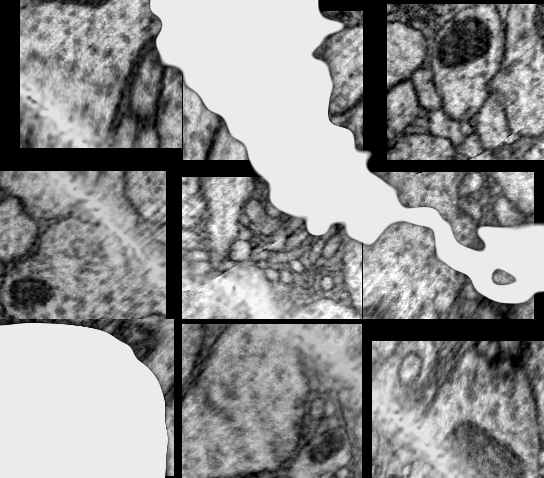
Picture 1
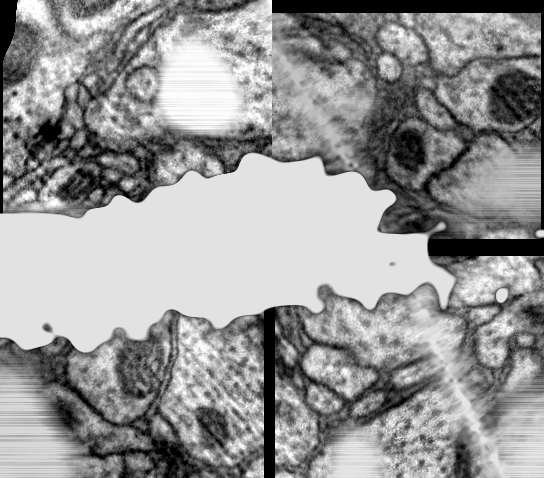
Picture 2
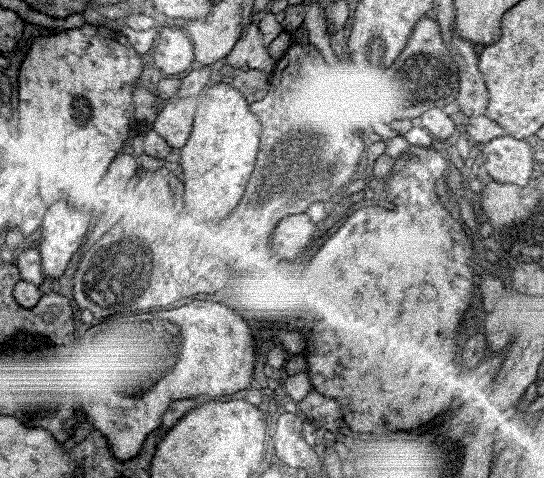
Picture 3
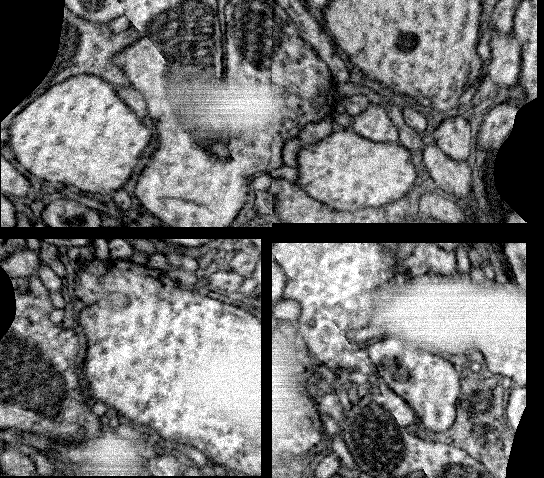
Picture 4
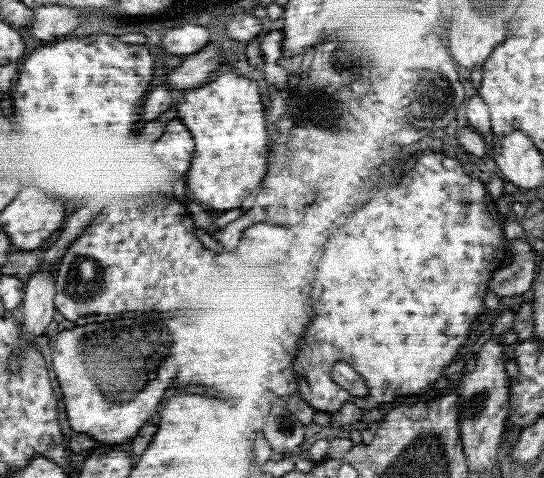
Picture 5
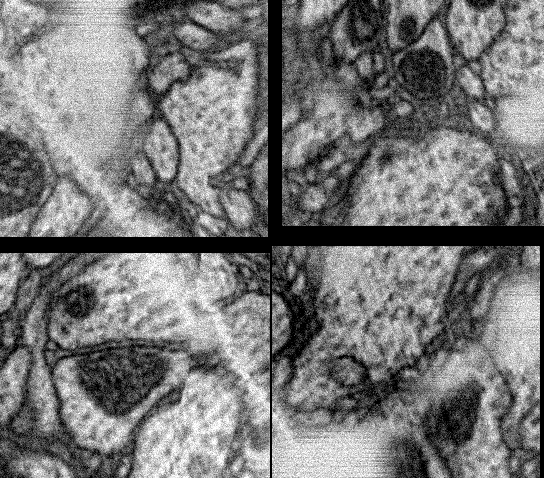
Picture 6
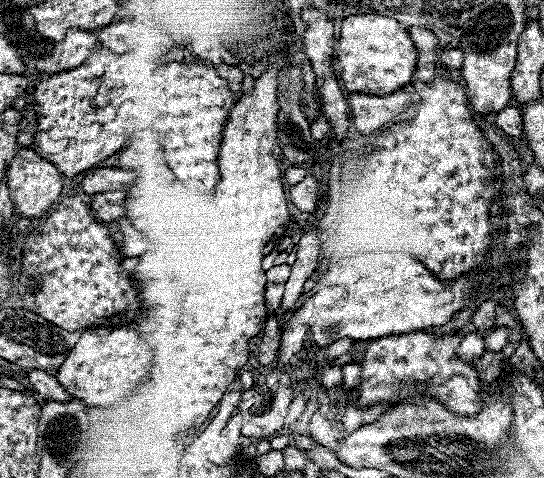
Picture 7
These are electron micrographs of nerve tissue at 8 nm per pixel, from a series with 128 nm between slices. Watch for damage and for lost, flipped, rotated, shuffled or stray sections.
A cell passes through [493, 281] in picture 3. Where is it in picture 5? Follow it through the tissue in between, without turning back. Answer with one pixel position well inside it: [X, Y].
[523, 319]

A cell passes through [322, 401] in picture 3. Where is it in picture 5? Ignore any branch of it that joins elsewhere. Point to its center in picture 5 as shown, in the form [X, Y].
[350, 414]

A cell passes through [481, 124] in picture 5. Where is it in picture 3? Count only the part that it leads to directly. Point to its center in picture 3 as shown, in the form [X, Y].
[481, 130]

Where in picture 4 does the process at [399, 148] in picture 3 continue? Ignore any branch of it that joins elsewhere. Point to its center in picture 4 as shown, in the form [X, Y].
[330, 405]

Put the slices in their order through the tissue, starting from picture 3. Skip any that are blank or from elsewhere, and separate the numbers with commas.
3, 4, 5, 6, 2, 1, 7

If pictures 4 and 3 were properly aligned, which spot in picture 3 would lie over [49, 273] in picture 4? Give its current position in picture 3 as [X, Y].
[331, 462]

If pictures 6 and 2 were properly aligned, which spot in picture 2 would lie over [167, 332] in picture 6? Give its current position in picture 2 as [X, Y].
[186, 337]

